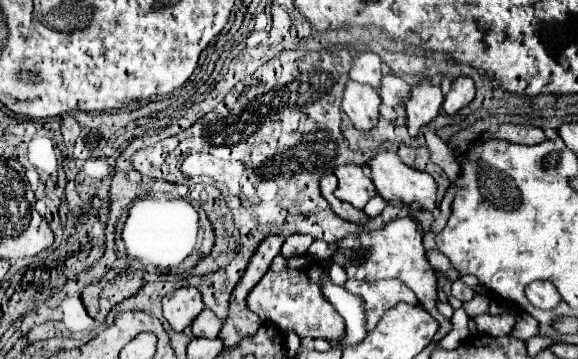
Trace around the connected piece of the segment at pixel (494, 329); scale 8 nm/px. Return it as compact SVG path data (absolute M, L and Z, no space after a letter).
M504 312L504 314L498 314L498 316L482 314L482 316L476 318L476 324L478 324L480 334L506 336L506 334L512 334L514 324L516 324L516 316L512 312Z

